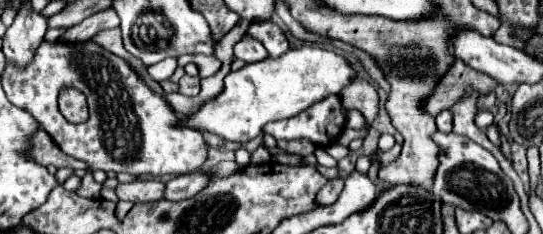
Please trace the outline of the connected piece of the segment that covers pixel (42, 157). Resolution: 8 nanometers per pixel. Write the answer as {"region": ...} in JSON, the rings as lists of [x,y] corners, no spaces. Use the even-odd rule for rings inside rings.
{"region":[[[40,129],[32,139],[34,139],[34,141],[32,141],[32,159],[34,159],[36,163],[40,163],[40,165],[44,165],[44,167],[54,165],[56,169],[60,169],[60,167],[72,167],[72,169],[75,170],[88,170],[88,165],[84,161],[72,159],[72,157],[68,157],[66,153],[62,153],[62,151],[54,145],[54,141],[50,139],[50,135],[48,135],[44,129]]]}

